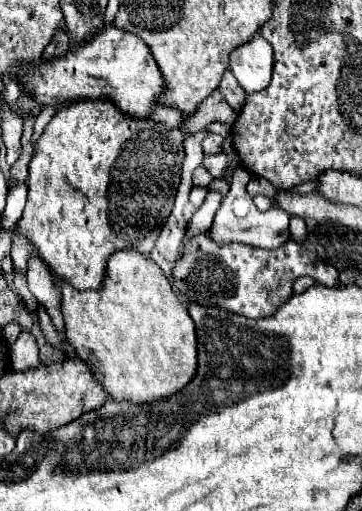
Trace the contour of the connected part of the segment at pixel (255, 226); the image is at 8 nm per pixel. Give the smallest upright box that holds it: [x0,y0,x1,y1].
[212,168,288,250]

